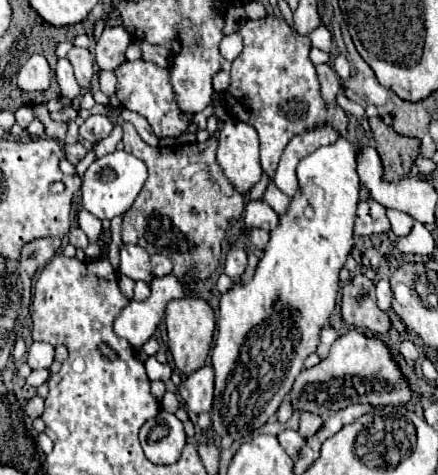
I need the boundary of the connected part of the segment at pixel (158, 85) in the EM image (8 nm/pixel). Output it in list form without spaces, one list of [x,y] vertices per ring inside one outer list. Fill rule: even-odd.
[[[125,61],[115,69],[117,77],[117,99],[125,109],[141,113],[153,127],[155,135],[161,137],[179,137],[191,123],[191,117],[183,117],[175,103],[175,95],[171,91],[169,71],[157,67],[151,61]]]

